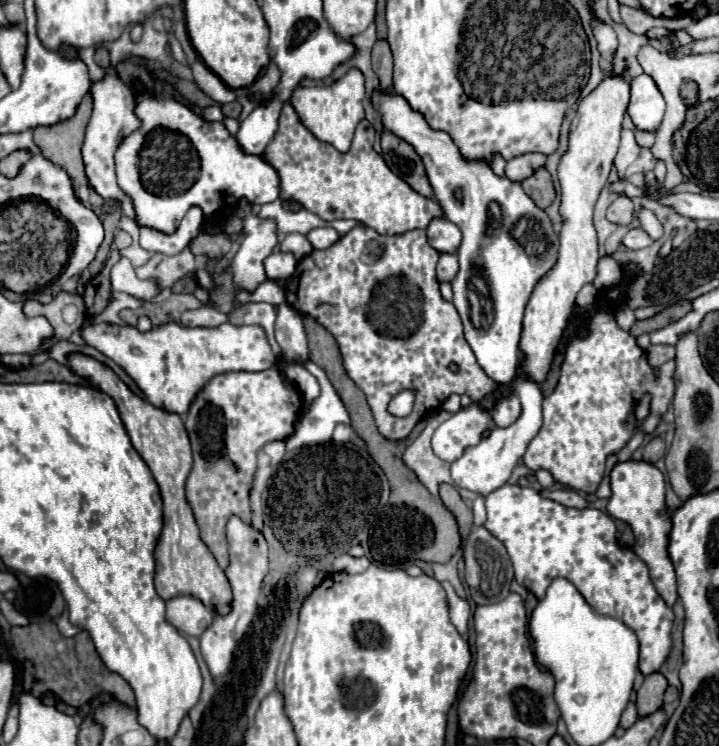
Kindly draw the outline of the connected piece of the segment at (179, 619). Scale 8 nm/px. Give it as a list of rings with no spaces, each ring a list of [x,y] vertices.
[[[174,597],[166,603],[168,621],[184,635],[200,637],[212,625],[212,611],[194,597]]]

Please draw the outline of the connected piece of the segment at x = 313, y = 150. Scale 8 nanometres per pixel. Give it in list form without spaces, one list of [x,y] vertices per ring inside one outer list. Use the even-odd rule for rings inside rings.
[[[286,103],[278,119],[278,131],[268,143],[262,159],[270,163],[280,177],[280,199],[294,199],[324,221],[356,219],[382,235],[426,229],[430,219],[444,215],[440,203],[412,191],[408,183],[388,169],[386,161],[372,147],[374,135],[374,127],[362,119],[350,149],[340,153],[330,143],[316,139],[314,133],[304,127],[294,107]]]

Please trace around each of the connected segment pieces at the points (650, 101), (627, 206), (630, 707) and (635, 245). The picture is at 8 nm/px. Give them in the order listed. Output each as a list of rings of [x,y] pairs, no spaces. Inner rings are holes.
[[[642,73],[630,81],[628,113],[636,129],[650,133],[658,131],[660,121],[664,117],[664,99],[650,75]]]
[[[618,195],[612,205],[608,207],[608,213],[606,213],[608,221],[616,223],[616,225],[628,225],[634,217],[634,205],[630,201],[630,197],[626,195]]]
[[[628,703],[626,705],[626,709],[624,709],[624,713],[622,713],[622,719],[620,719],[620,727],[624,727],[624,729],[628,729],[634,721],[638,719],[638,711],[636,711],[636,705],[634,703]]]
[[[632,229],[624,235],[622,243],[628,247],[628,249],[644,249],[644,247],[650,247],[654,241],[648,237],[646,231],[642,229]]]

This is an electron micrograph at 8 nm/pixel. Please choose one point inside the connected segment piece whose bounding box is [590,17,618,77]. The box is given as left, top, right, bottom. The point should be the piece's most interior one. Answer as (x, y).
(606, 36)

